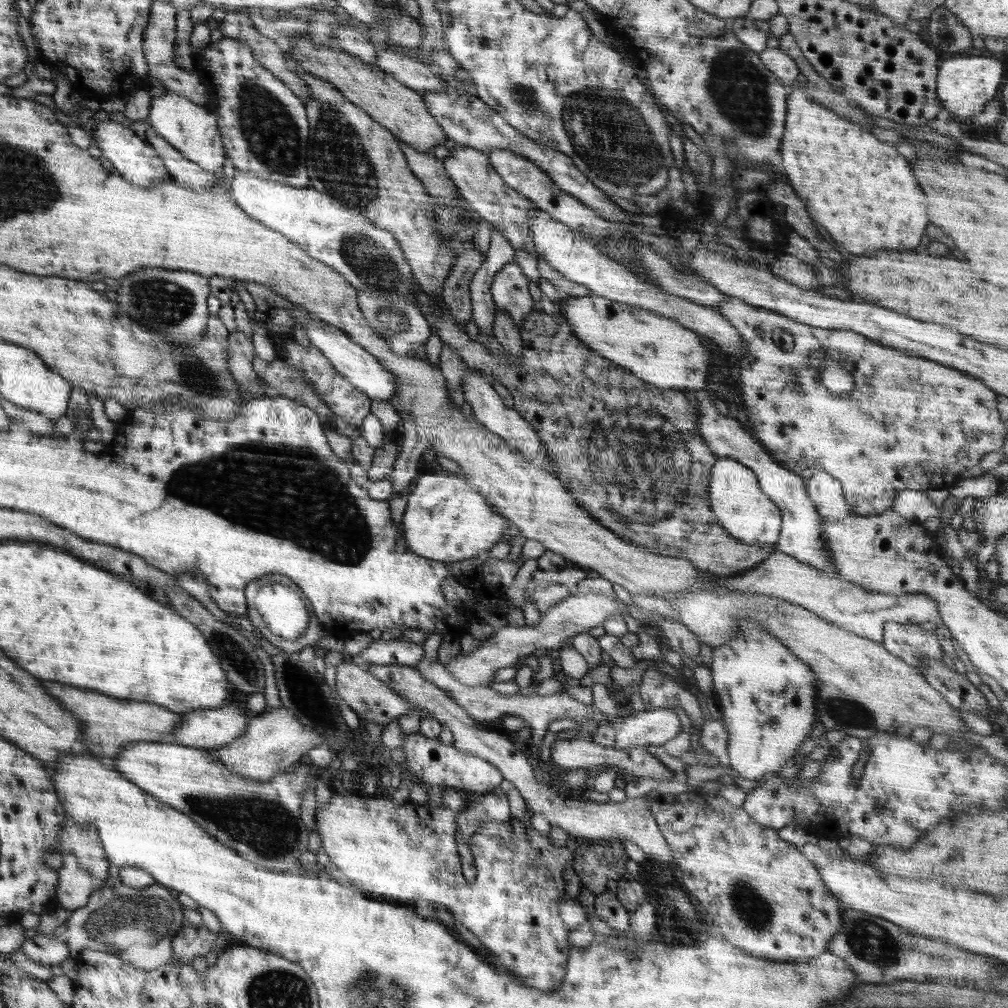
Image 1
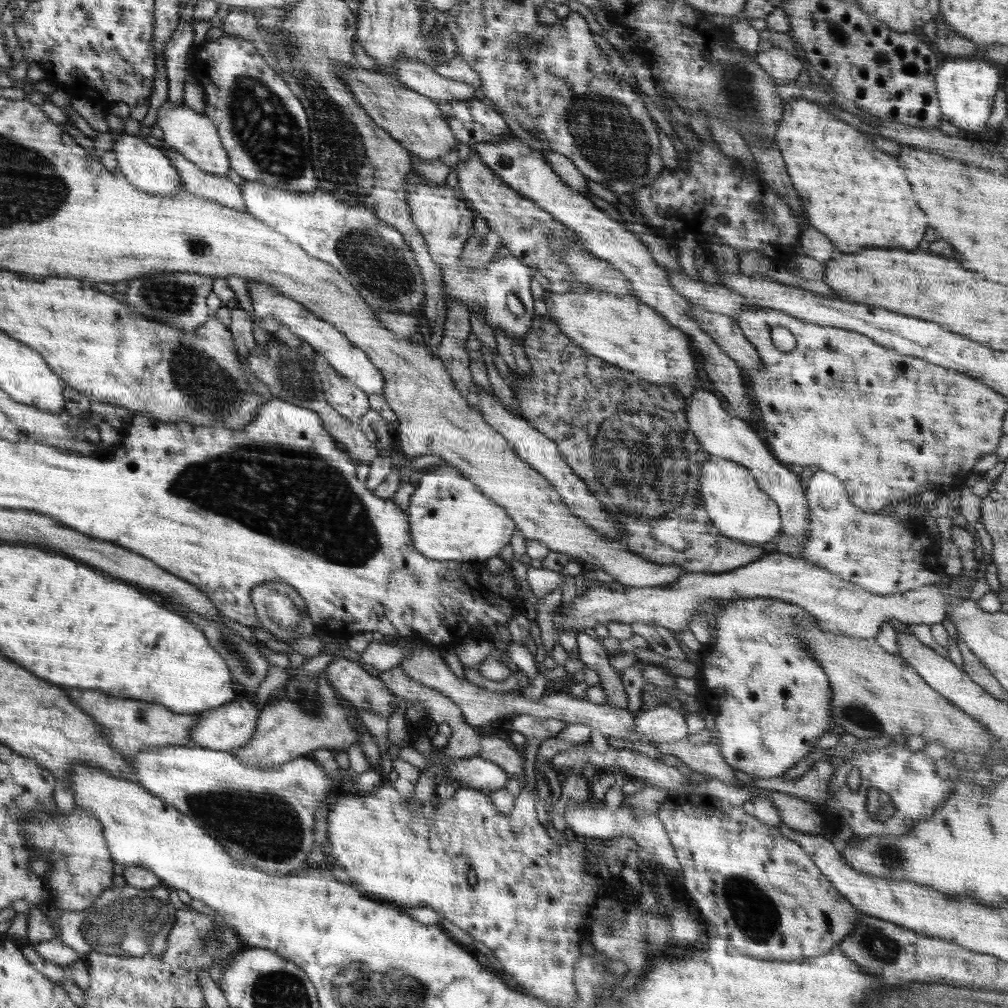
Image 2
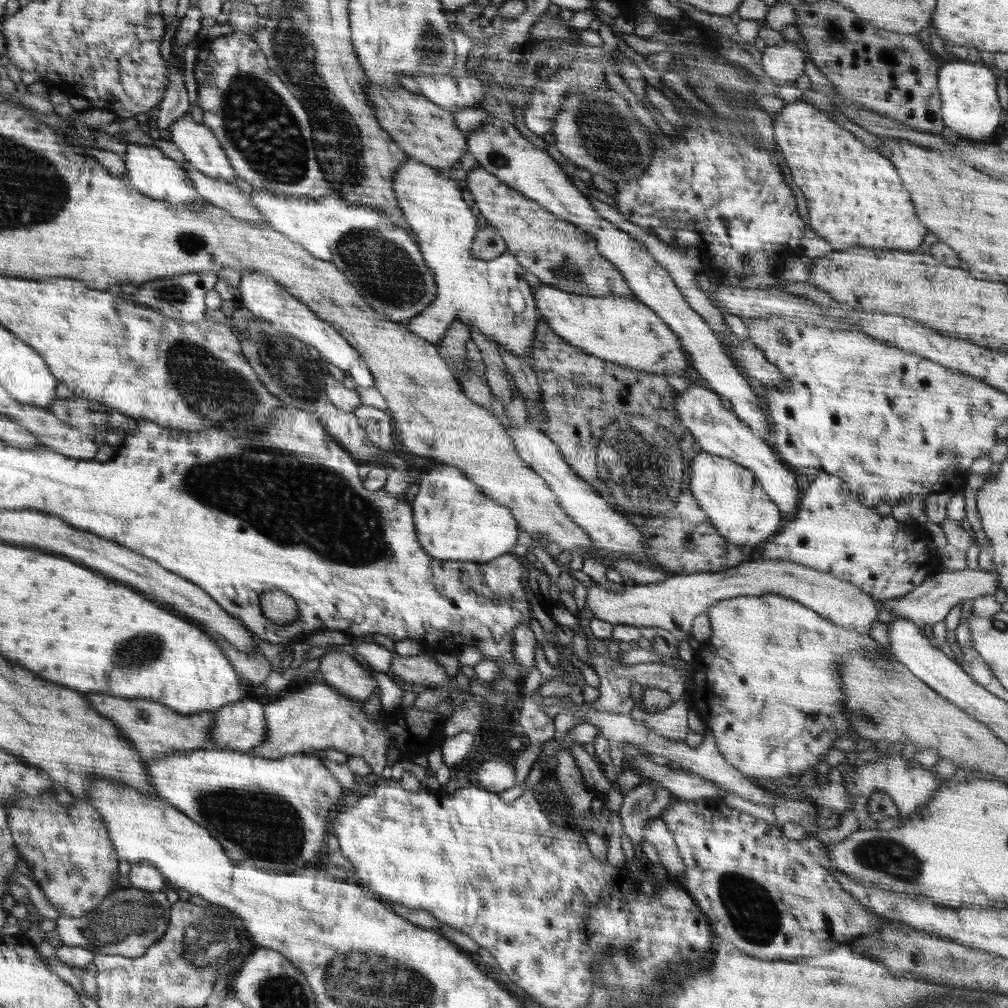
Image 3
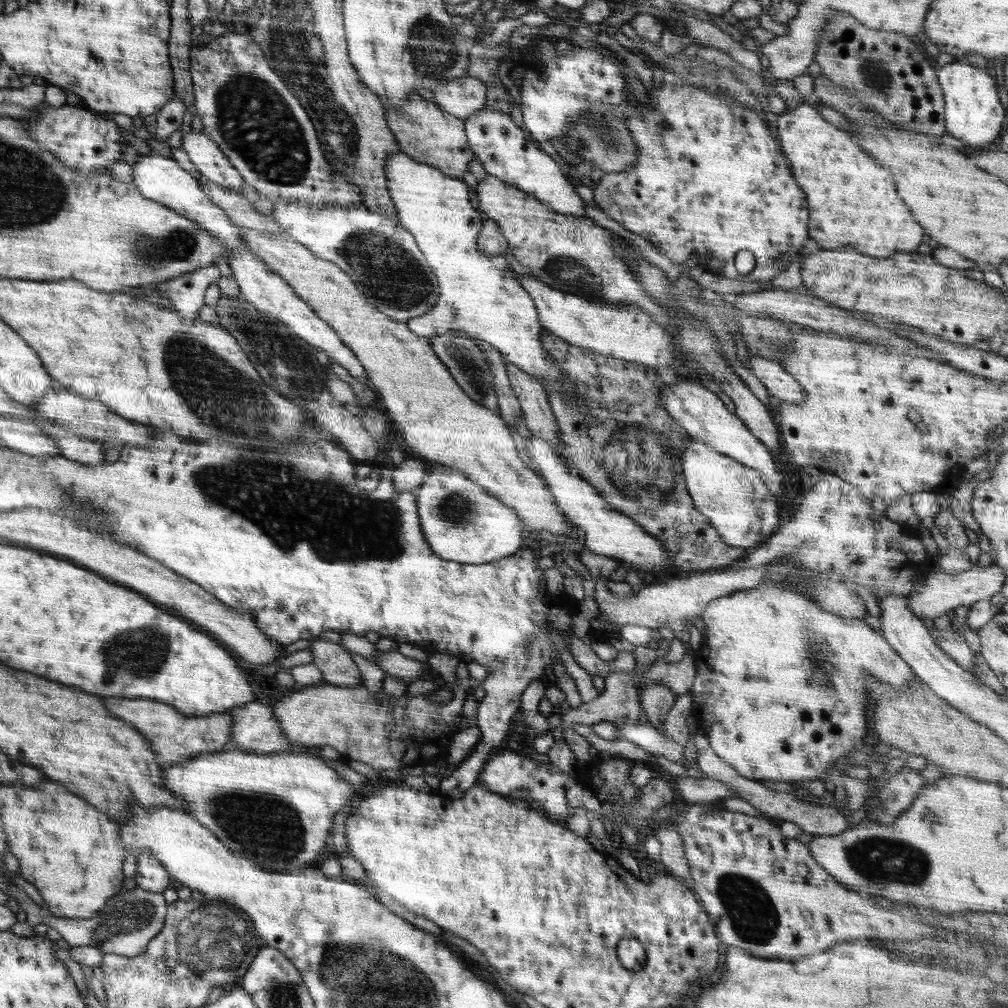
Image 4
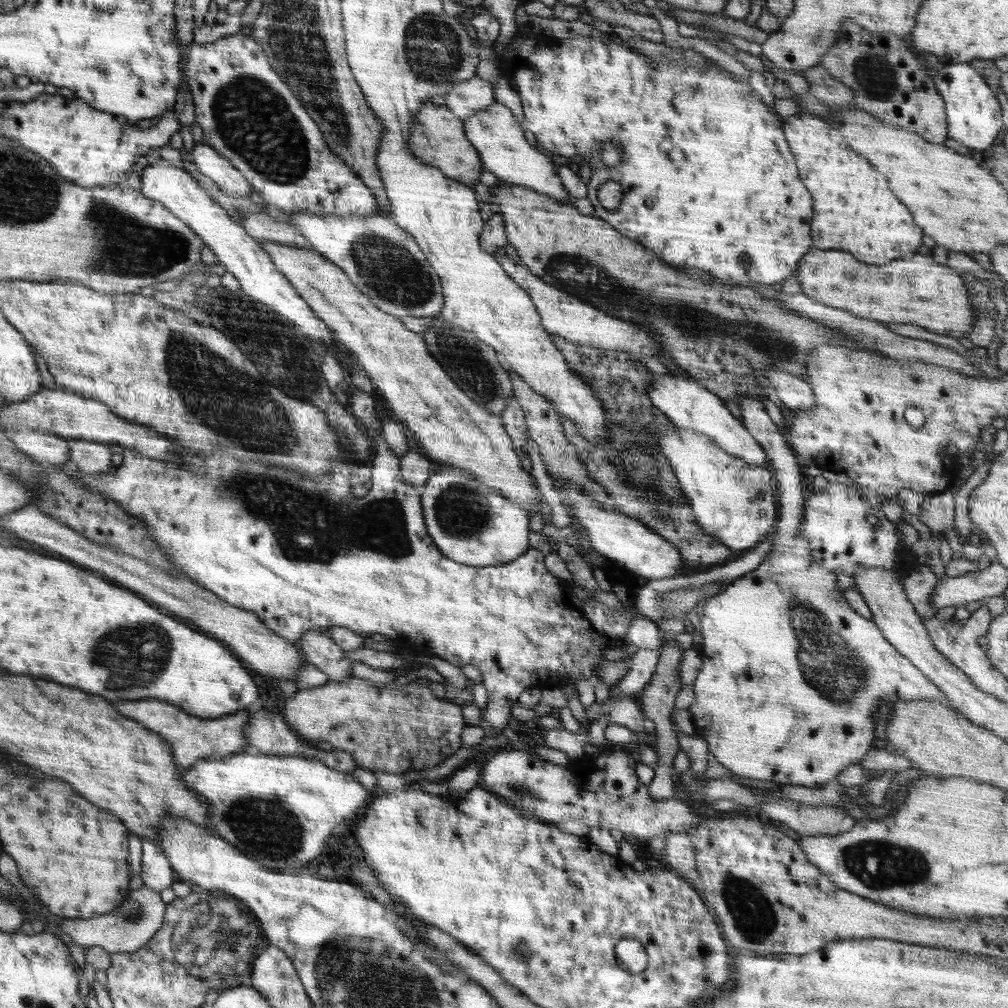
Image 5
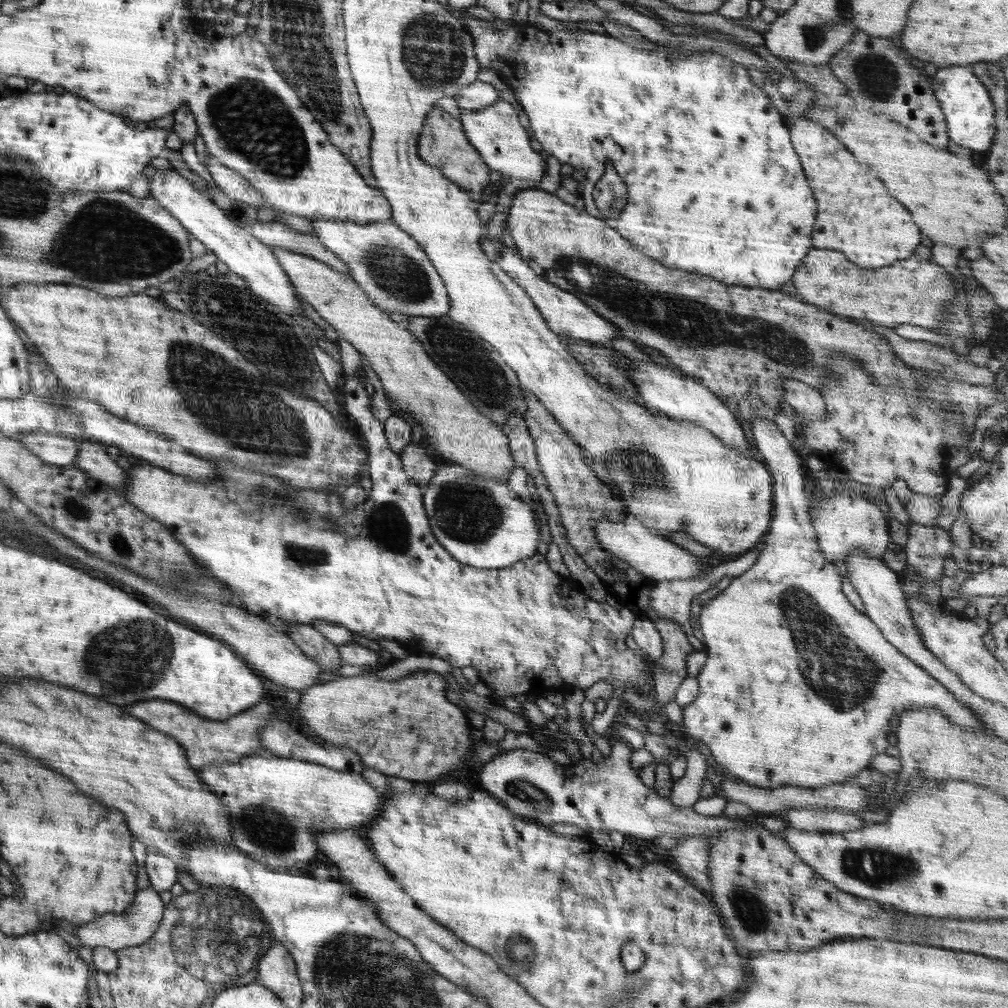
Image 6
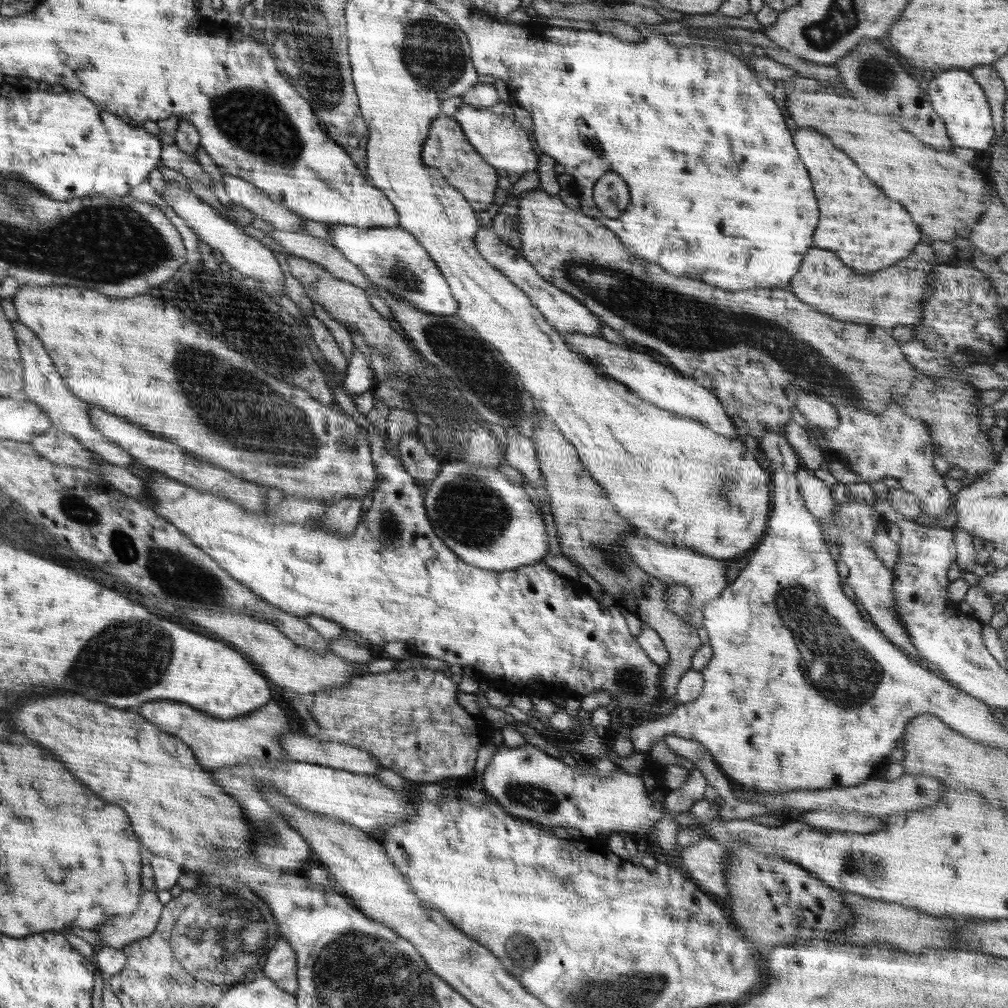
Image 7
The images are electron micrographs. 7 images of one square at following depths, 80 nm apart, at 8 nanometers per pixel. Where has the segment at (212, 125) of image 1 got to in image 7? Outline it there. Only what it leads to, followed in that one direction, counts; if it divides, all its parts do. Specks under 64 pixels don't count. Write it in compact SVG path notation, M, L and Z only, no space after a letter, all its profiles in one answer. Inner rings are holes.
M224 172L222 175L227 195L235 204L240 204L256 217L270 222L278 230L306 232L302 228L303 217L268 198L259 187L240 177L234 177Z

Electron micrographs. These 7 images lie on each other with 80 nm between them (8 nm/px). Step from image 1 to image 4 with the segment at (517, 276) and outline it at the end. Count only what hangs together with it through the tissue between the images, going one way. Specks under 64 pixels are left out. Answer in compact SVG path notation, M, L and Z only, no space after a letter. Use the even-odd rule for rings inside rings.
M400 150L385 158L385 170L397 222L415 238L439 282L437 303L424 316L410 319L408 330L426 338L461 330L472 339L479 338L497 348L503 359L536 378L543 386L549 384L556 389L561 370L543 347L542 326L532 297L520 286L505 255L489 257L476 248L484 219L470 203L469 186L439 172L436 167L416 162Z

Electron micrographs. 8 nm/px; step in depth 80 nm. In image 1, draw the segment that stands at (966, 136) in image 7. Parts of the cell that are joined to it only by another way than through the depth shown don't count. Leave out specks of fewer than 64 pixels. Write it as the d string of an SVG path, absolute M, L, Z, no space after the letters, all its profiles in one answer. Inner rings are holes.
M956 56L941 60L938 67L937 95L942 109L948 111L958 122L968 122L970 116L978 116L984 106L997 98L998 86L1002 84L1004 74L1003 59L994 56Z

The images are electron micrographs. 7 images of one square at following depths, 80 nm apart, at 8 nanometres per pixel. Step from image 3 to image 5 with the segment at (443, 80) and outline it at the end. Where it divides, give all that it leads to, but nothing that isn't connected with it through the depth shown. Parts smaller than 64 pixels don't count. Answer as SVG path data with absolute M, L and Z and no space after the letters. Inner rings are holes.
M472 77L460 84L455 84L444 96L446 104L457 118L469 118L471 114L486 109L488 105L496 102L496 90L491 84L480 77Z

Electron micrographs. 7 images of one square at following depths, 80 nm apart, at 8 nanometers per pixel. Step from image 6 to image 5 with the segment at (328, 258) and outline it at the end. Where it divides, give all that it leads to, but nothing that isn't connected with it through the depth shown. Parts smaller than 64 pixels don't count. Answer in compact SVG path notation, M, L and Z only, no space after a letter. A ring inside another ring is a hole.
M254 213L244 219L245 231L257 240L269 240L272 243L280 243L299 247L312 251L312 246L306 242L304 235L301 235L292 225L284 221L278 221L266 213Z

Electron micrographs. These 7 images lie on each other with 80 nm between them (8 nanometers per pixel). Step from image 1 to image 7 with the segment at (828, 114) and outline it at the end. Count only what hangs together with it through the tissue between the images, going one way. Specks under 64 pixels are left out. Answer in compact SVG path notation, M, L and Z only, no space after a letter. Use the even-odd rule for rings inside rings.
M814 130L794 132L794 146L808 168L818 198L820 222L814 230L816 248L836 252L846 266L860 274L872 274L880 268L892 266L912 252L922 234L910 220L910 214L898 202L886 198L842 150L836 150L826 136Z

